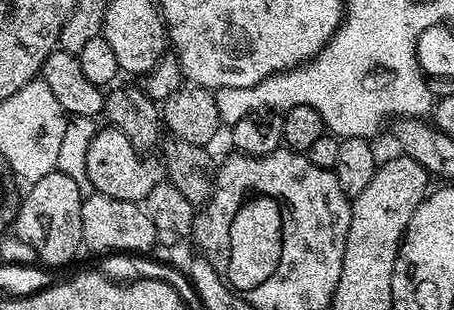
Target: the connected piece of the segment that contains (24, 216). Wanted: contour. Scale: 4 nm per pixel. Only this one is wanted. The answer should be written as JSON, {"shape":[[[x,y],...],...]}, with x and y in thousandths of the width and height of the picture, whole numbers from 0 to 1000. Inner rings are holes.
{"shape":[[[119,545],[64,610],[66,616],[55,616],[42,658],[35,761],[79,800],[90,855],[145,858],[170,826],[172,806],[183,803],[176,710],[183,603],[172,600],[167,581],[141,568],[141,555]]]}

